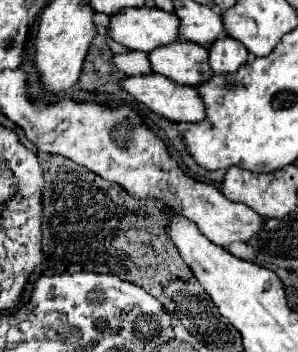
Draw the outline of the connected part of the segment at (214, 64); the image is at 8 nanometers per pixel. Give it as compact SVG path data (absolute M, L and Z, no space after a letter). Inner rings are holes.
M224 37L214 41L214 45L210 45L208 59L210 59L210 69L214 73L236 73L240 65L248 61L248 51L242 43Z

